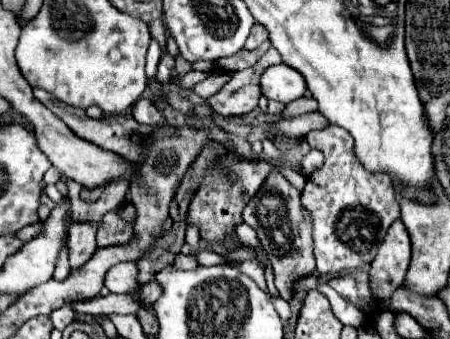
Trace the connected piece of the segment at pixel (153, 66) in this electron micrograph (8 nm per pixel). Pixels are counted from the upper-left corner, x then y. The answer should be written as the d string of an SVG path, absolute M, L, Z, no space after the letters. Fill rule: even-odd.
M153 40L151 46L149 46L149 52L147 52L147 82L155 76L159 58L161 58L161 48L159 48L159 44Z

